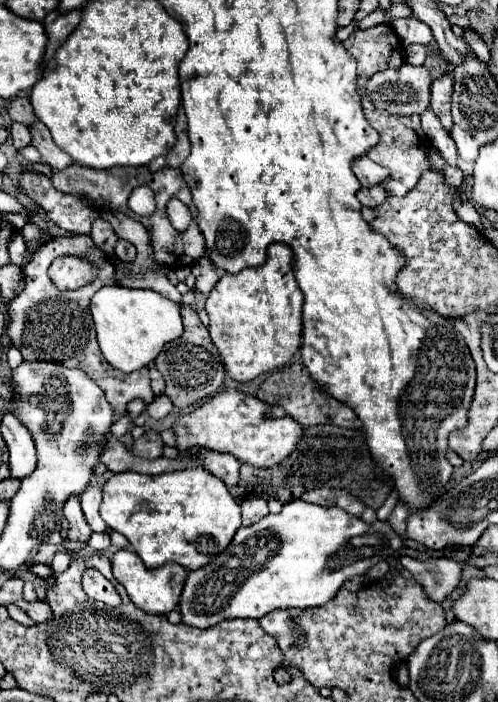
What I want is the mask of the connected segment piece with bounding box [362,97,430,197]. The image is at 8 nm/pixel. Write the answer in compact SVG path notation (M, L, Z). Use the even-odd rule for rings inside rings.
M362 97L364 101L364 115L366 119L370 121L370 125L380 133L380 143L376 147L372 147L368 151L368 157L390 169L392 171L392 177L390 181L382 183L382 187L386 189L388 195L394 195L394 197L404 197L418 181L418 177L422 175L422 171L428 169L428 151L430 151L430 143L422 137L418 137L416 129L414 129L414 121L412 117L404 117L404 115L392 115L392 113L386 113L386 111L380 111L372 105L372 101L368 97Z

